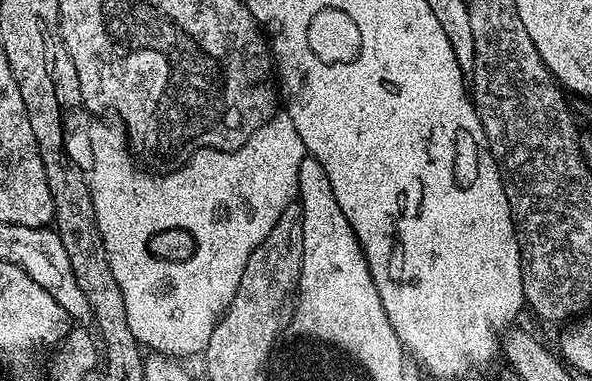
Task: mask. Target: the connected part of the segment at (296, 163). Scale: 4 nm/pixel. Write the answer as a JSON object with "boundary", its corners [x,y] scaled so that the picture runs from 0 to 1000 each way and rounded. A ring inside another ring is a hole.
{"boundary":[[[468,302],[458,307],[436,344],[429,344],[429,354],[422,354],[419,373],[400,391],[383,396],[353,391],[350,402],[338,402],[338,412],[345,412],[345,423],[338,423],[338,412],[331,412],[324,433],[318,436],[318,444],[291,444],[282,449],[284,454],[248,454],[247,446],[235,444],[223,425],[221,407],[225,409],[225,404],[216,383],[211,341],[203,333],[194,336],[176,339],[169,333],[155,341],[149,360],[152,417],[155,417],[152,493],[155,530],[159,533],[162,593],[171,627],[176,633],[176,669],[182,677],[186,711],[193,711],[193,732],[199,732],[199,753],[206,764],[208,795],[213,803],[213,848],[223,853],[223,874],[228,879],[231,898],[258,895],[264,903],[262,924],[265,929],[285,932],[294,942],[311,942],[307,937],[318,937],[323,927],[343,929],[345,911],[355,890],[351,869],[356,861],[358,824],[373,803],[383,811],[390,801],[392,780],[402,764],[402,743],[409,743],[409,711],[416,711],[416,690],[422,680],[422,669],[443,638],[443,627],[449,627],[449,617],[456,617],[456,606],[463,596],[463,585],[470,585],[476,554],[483,554],[483,543],[502,525],[503,438],[510,438],[510,417],[517,409],[510,354],[503,354],[503,344],[497,344],[497,323],[483,302]],[[287,606],[314,612],[324,627],[324,664],[314,680],[294,680],[294,675],[284,675],[284,669],[270,669],[270,664],[264,664],[257,654],[257,633],[267,617],[287,612]]]}

